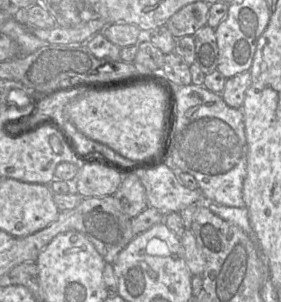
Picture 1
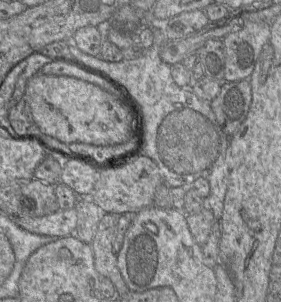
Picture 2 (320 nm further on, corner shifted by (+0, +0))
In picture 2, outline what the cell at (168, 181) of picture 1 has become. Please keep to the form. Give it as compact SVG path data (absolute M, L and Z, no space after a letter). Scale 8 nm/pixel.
M140 153L126 157L113 167L97 169L97 171L98 179L90 199L104 213L113 215L136 214L141 209L152 206L156 188L163 183L157 164Z

